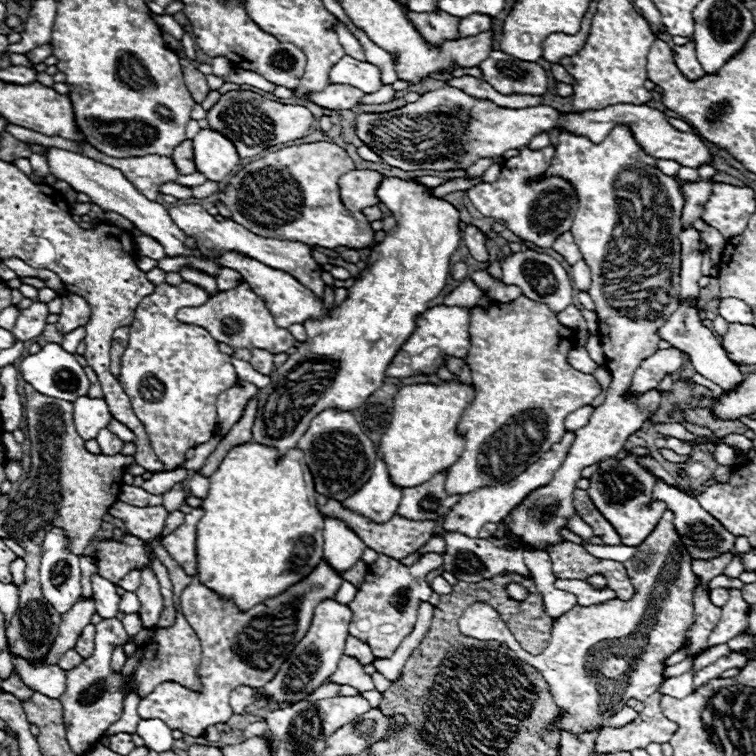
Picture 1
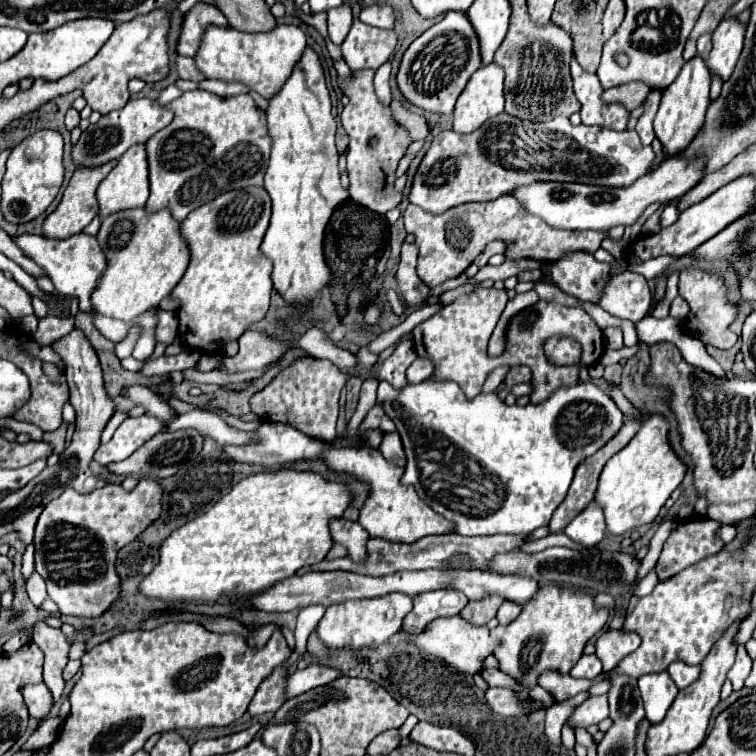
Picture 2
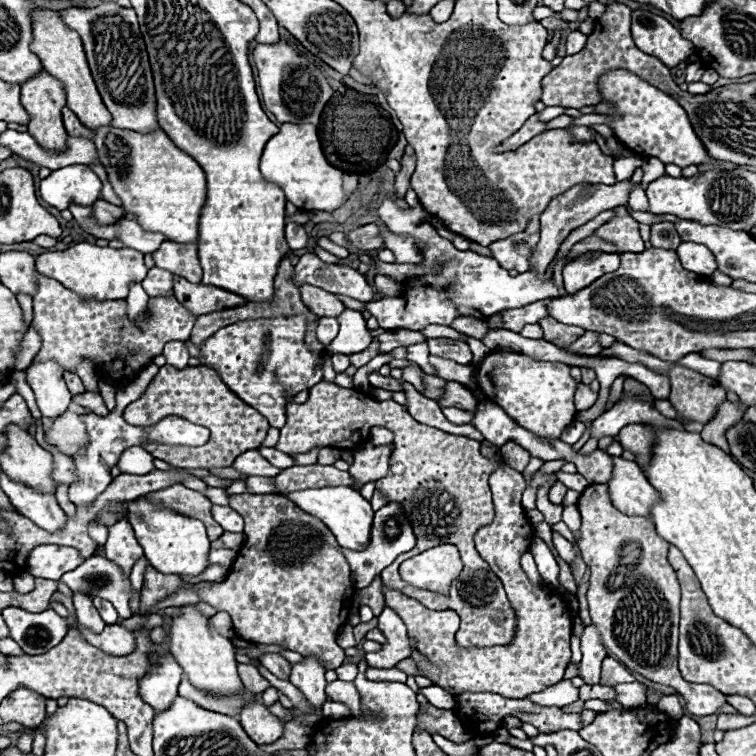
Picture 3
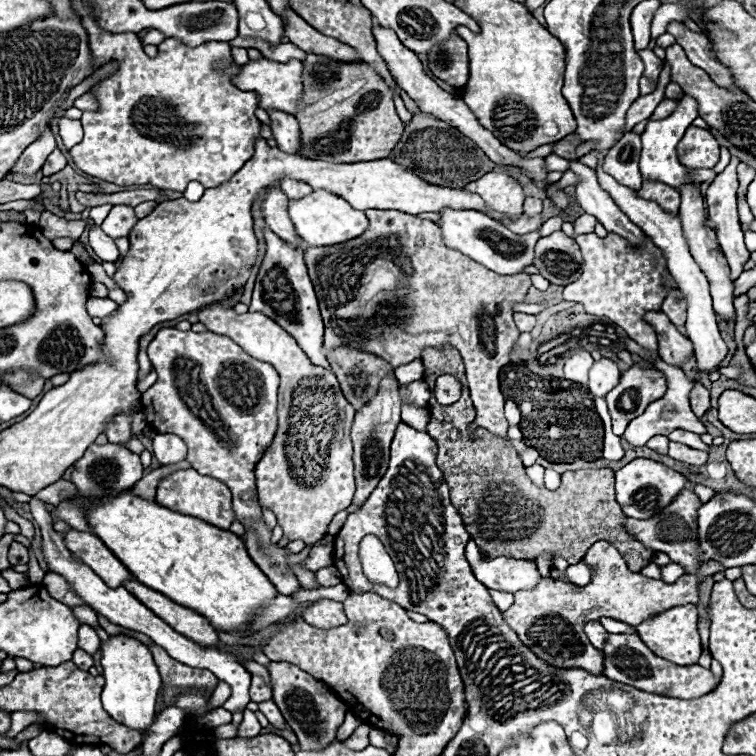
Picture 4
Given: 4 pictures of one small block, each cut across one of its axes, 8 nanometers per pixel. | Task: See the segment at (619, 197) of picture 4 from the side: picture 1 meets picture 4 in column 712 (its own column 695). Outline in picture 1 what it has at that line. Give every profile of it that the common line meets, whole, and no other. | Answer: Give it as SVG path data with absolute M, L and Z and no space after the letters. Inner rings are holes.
M680 306L666 322L664 326L658 328L658 336L666 342L670 342L670 346L686 352L696 368L698 374L702 374L704 378L712 380L714 384L718 384L720 388L724 390L730 390L734 384L738 384L740 380L744 380L744 374L738 372L738 368L734 366L734 362L726 356L724 348L720 346L718 338L706 328L702 326L702 320L698 318L698 310L692 310L692 308L686 308L686 306Z

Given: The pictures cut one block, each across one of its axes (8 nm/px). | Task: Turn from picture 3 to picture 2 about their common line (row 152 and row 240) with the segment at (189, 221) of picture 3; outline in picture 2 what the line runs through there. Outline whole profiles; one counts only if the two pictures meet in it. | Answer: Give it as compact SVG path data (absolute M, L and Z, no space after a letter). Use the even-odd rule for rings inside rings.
M144 208L114 212L102 220L98 242L108 256L108 268L92 294L92 304L96 312L124 322L132 322L148 308L158 306L190 264L188 242L180 234L180 222L172 218L168 208L158 212L146 212Z

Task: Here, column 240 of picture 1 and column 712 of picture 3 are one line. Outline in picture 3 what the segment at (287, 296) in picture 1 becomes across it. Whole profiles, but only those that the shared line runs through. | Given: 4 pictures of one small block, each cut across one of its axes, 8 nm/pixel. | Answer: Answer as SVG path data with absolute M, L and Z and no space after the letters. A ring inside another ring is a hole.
M682 242L678 246L678 258L682 262L682 266L694 274L700 274L700 276L712 276L718 266L716 266L716 260L712 256L712 252L708 248L704 248L702 244L696 244L696 242Z

